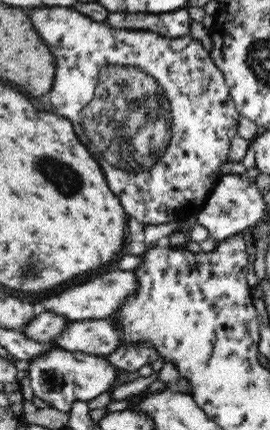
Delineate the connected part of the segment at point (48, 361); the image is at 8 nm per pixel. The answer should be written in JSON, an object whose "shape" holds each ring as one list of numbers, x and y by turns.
{"shape":[[53,348,37,358,33,356,33,360,29,360,28,372,34,396,47,402,49,407,67,413,75,401,88,403,102,392,111,391,117,384,117,368,107,357,61,348]]}

